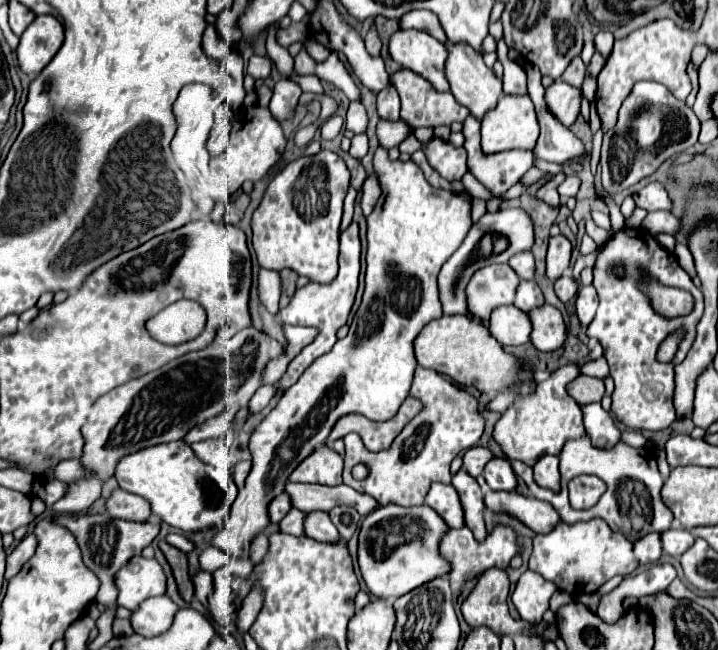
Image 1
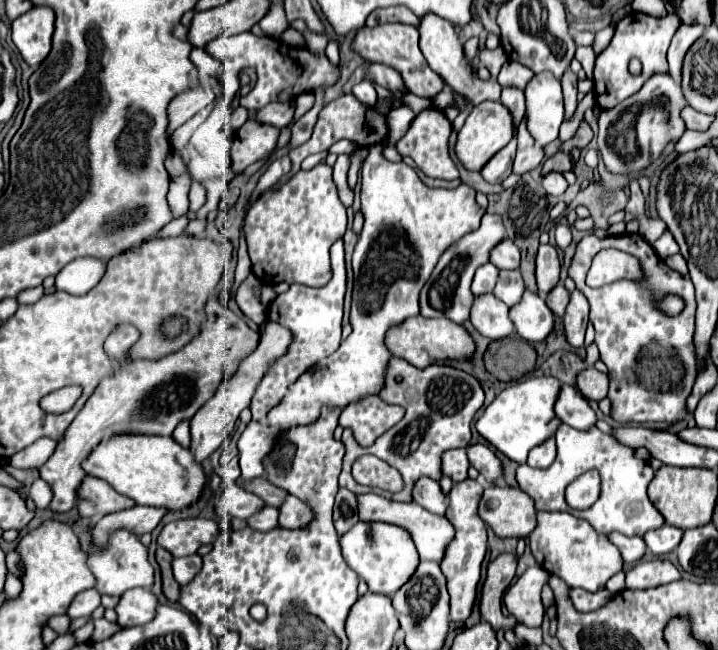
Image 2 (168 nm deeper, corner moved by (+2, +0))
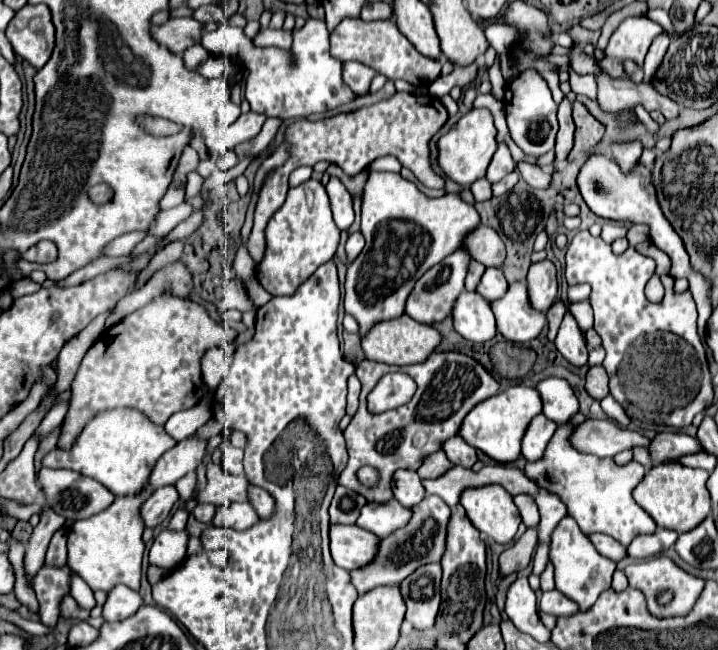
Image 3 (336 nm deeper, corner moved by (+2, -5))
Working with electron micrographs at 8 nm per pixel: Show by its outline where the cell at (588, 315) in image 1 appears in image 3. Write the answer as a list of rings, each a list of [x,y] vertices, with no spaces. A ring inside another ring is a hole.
[[[567,313],[563,323],[561,323],[561,329],[559,329],[557,339],[555,339],[555,347],[571,365],[575,365],[575,367],[587,365],[589,351],[587,351],[585,341],[579,333],[579,325],[571,313]]]

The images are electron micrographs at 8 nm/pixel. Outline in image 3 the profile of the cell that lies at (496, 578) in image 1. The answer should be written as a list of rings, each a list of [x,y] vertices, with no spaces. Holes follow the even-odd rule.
[[[529,527],[519,537],[519,541],[515,541],[513,547],[509,547],[507,551],[501,553],[501,557],[499,557],[501,577],[525,569],[529,565],[529,561],[531,561],[531,555],[533,555],[535,545],[537,545],[537,527]]]

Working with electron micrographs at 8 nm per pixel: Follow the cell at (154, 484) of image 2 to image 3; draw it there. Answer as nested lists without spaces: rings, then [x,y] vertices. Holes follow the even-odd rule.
[[[111,409],[97,413],[97,417],[81,429],[77,441],[73,441],[69,449],[55,447],[49,451],[41,465],[83,473],[105,485],[113,495],[135,495],[147,485],[149,471],[157,459],[175,443],[177,441],[169,437],[161,425],[153,425],[137,409]]]

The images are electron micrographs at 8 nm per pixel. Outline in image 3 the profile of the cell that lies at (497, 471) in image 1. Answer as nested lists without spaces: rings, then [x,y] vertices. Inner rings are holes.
[[[459,435],[449,437],[449,439],[443,443],[443,451],[445,451],[447,459],[449,459],[453,465],[473,467],[473,463],[477,461],[477,451],[475,451],[465,439],[461,439]]]

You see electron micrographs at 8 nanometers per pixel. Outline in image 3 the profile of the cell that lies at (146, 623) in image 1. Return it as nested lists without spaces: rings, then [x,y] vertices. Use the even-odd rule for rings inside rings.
[[[115,585],[107,593],[107,601],[103,605],[103,619],[105,621],[121,621],[131,617],[143,605],[141,595],[127,585]]]

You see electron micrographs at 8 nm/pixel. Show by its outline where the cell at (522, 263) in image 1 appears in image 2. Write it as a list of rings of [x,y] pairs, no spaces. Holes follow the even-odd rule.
[[[507,238],[501,244],[497,244],[491,252],[491,262],[499,268],[499,270],[519,270],[519,262],[521,262],[521,254],[517,252],[517,246]]]

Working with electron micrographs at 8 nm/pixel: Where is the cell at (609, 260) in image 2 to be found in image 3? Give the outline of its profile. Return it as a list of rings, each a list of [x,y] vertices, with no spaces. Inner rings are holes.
[[[579,283],[579,285],[569,285],[567,289],[567,303],[577,303],[577,301],[583,301],[587,299],[591,293],[591,287],[587,283]]]

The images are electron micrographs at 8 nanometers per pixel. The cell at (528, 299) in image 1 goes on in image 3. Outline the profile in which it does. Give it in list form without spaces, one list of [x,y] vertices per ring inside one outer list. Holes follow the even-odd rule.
[[[487,267],[479,285],[477,285],[477,293],[483,295],[487,301],[493,301],[497,297],[501,297],[507,289],[507,279],[503,277],[503,271],[497,267]]]

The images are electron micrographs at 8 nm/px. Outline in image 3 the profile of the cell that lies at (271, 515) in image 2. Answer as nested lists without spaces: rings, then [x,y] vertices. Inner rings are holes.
[[[227,503],[217,509],[217,515],[213,519],[213,525],[231,527],[231,529],[249,529],[257,521],[257,513],[249,503]]]

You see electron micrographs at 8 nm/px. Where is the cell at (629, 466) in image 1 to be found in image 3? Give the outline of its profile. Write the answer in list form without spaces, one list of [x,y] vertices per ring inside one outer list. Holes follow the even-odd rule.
[[[571,425],[559,427],[545,449],[545,457],[533,463],[527,461],[525,475],[539,487],[557,493],[565,501],[569,515],[577,521],[585,535],[605,533],[627,547],[633,537],[641,533],[653,533],[655,521],[631,497],[631,491],[645,475],[645,467],[637,461],[629,461],[627,465],[615,465],[611,459],[583,455],[569,445],[571,433]]]

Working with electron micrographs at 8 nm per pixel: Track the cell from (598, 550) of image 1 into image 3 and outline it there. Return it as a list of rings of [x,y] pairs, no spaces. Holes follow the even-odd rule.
[[[573,517],[561,519],[559,525],[555,527],[553,537],[551,537],[549,559],[555,565],[555,589],[561,591],[571,601],[575,601],[579,611],[589,611],[591,605],[601,595],[601,591],[611,587],[611,575],[615,571],[615,563],[597,553],[597,549],[591,545],[587,535],[581,533]]]

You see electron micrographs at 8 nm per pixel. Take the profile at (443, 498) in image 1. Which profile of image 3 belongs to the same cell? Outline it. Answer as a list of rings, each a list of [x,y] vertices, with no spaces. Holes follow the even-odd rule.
[[[401,469],[393,473],[393,497],[405,507],[417,505],[425,497],[425,489],[421,485],[419,475],[411,469]]]

